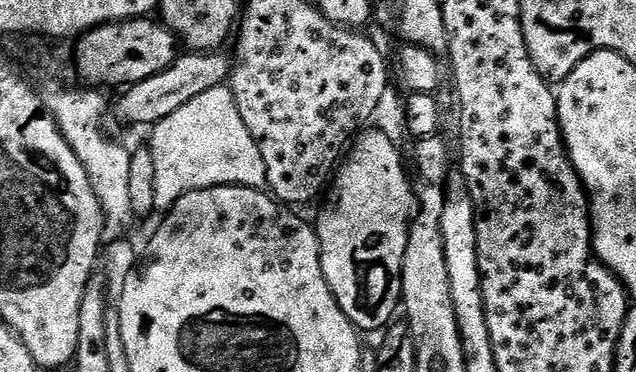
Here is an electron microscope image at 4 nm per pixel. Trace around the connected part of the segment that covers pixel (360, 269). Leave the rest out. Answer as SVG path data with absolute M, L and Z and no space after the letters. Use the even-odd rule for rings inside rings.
M364 129L358 135L353 149L338 167L333 178L333 189L330 191L331 206L320 212L317 233L321 268L341 312L345 312L345 316L360 332L383 332L392 325L391 317L395 310L397 314L403 301L401 264L405 260L407 227L413 217L413 186L411 190L411 182L403 171L403 158L399 155L394 140L383 130L371 129Z

